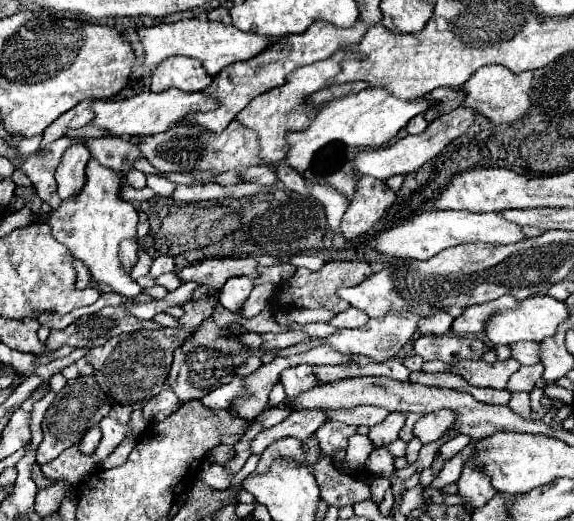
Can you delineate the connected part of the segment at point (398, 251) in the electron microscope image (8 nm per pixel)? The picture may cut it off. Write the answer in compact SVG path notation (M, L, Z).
M431 210L415 216L413 220L407 220L383 234L379 234L371 246L377 248L383 254L399 256L399 258L417 258L417 260L429 260L435 254L457 246L457 244L471 244L471 242L483 242L491 246L505 246L519 240L525 240L521 226L505 220L501 214L489 212L489 214L477 214L477 212L457 212L457 210Z

